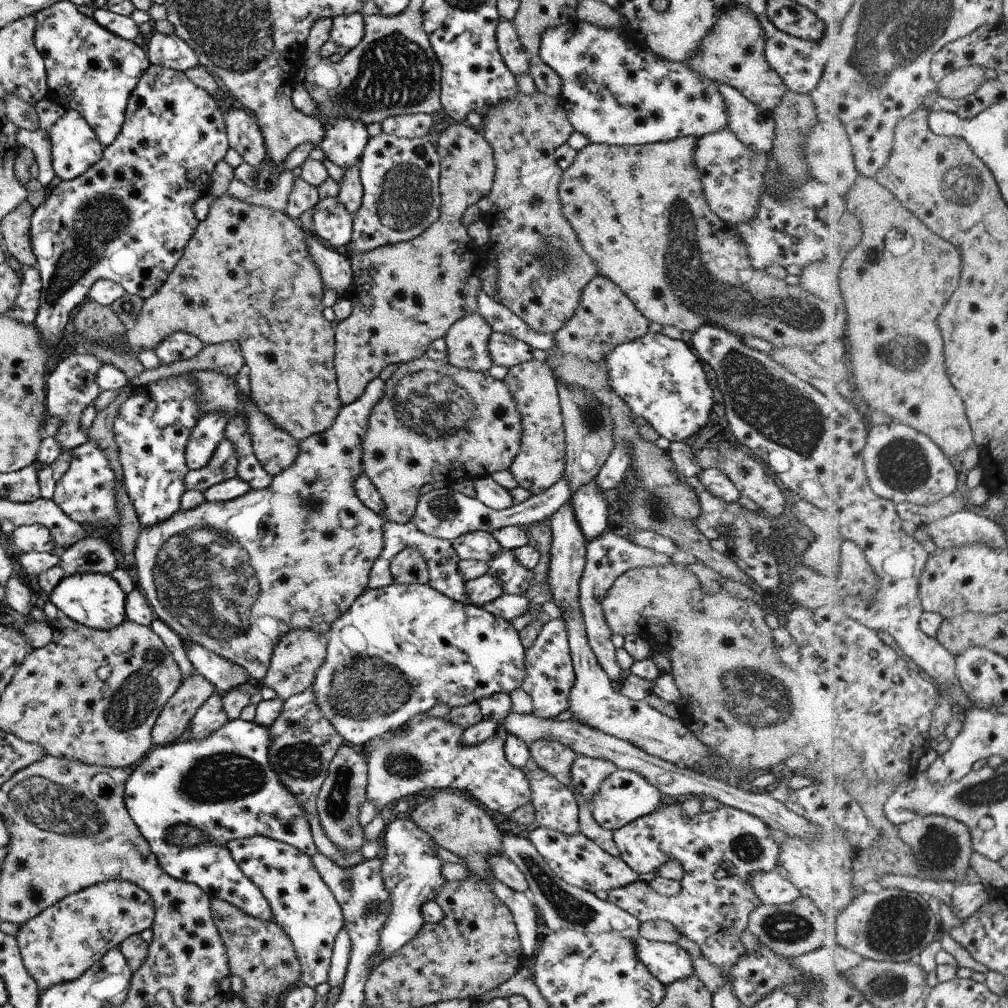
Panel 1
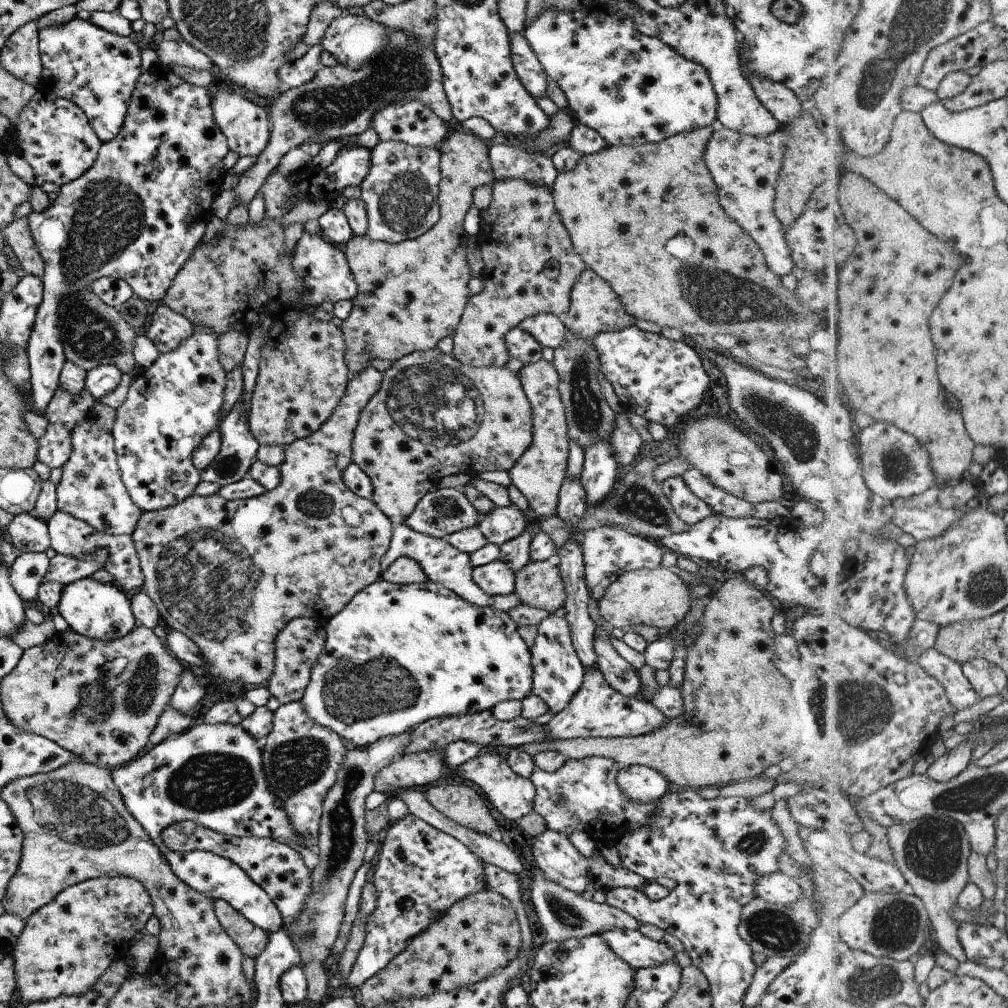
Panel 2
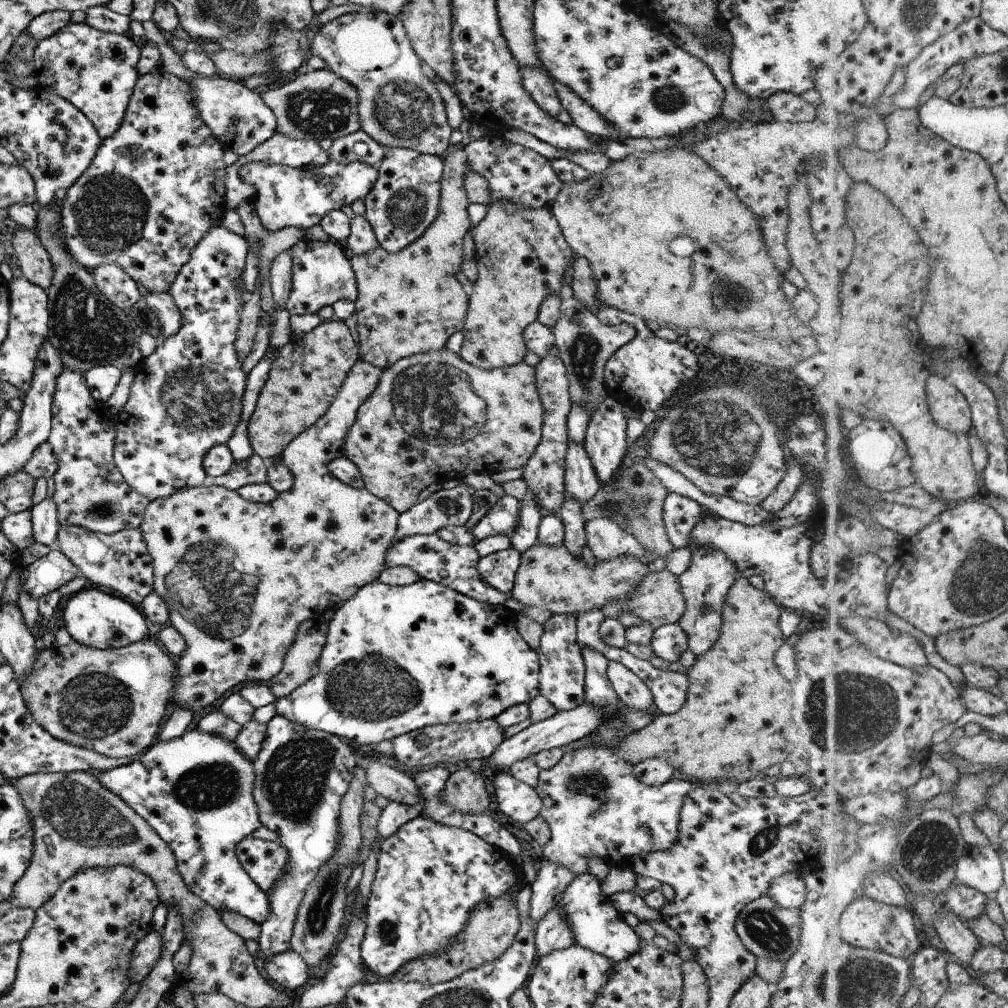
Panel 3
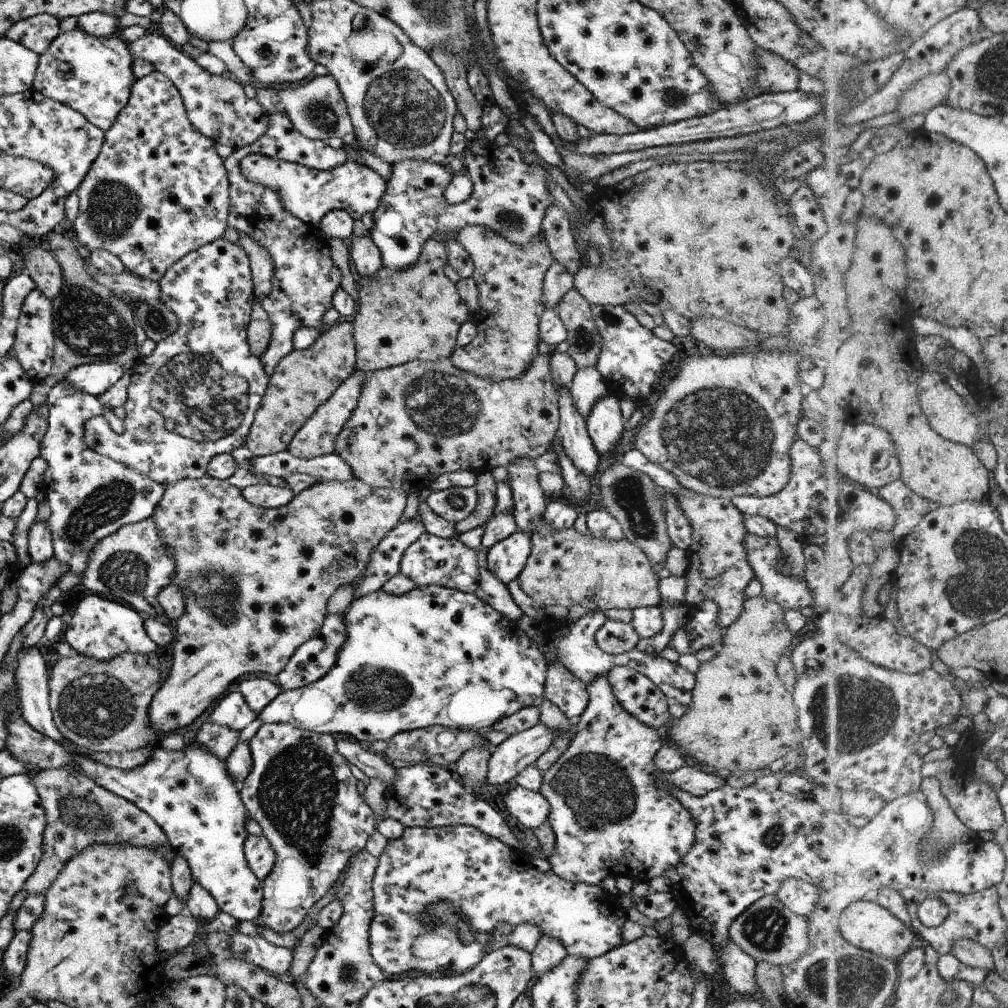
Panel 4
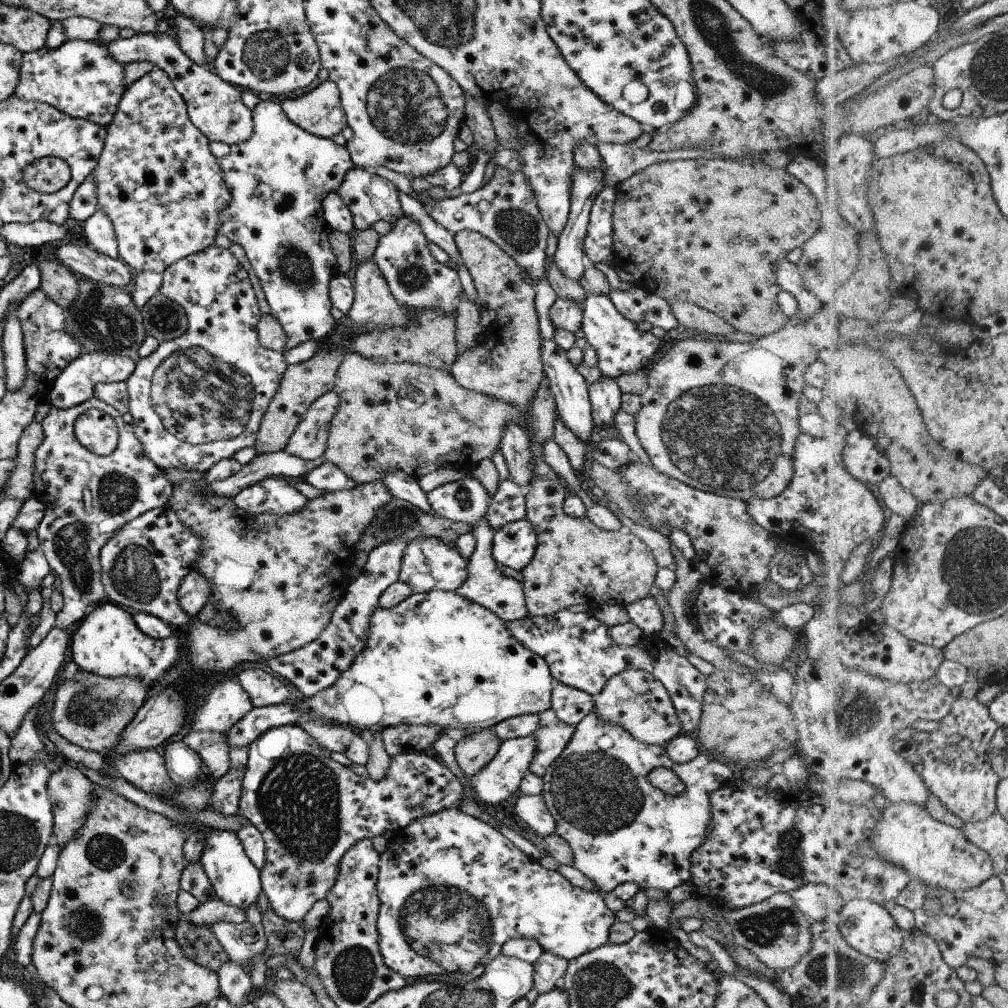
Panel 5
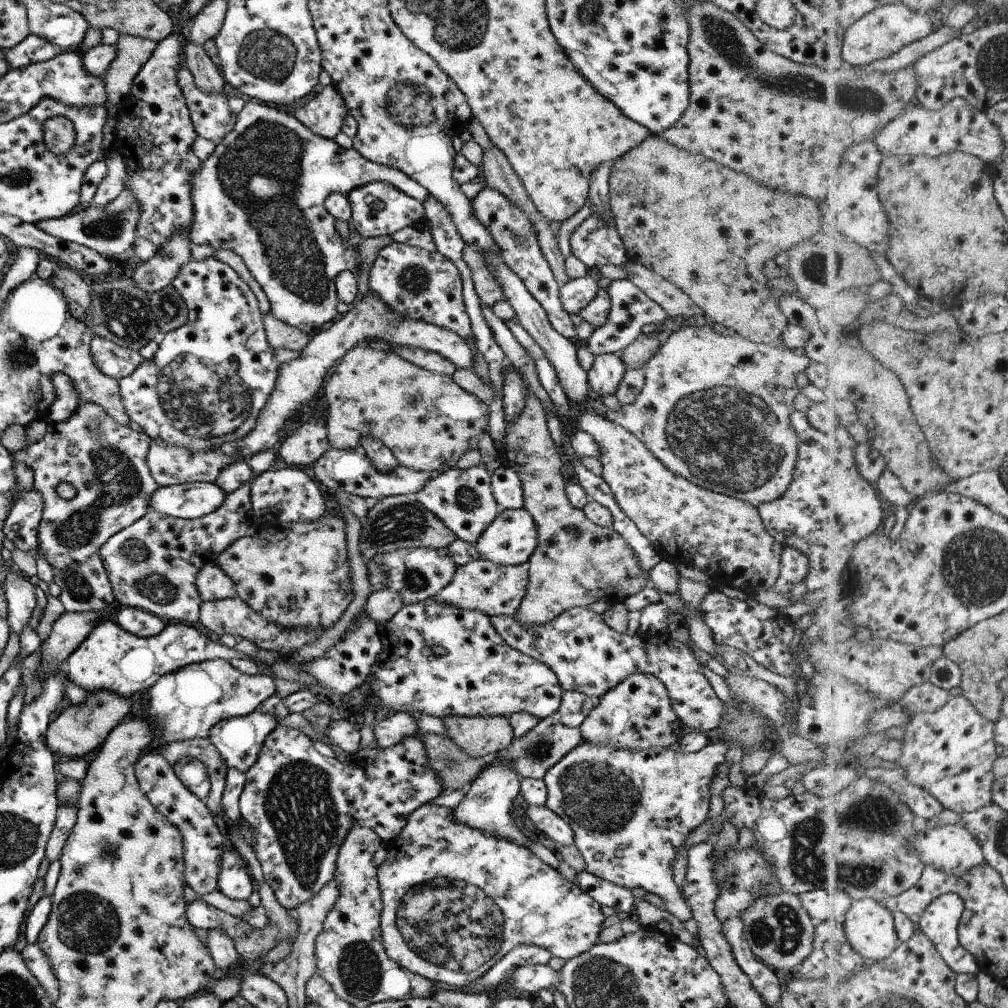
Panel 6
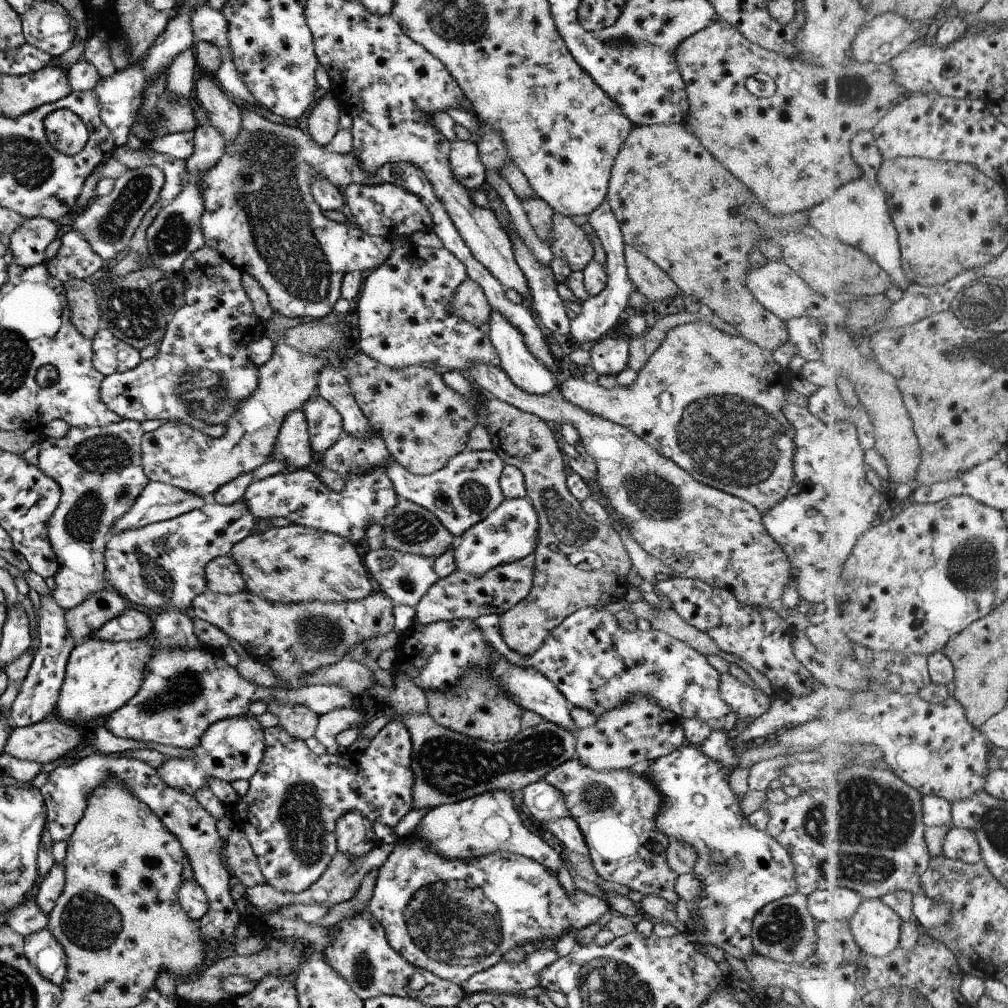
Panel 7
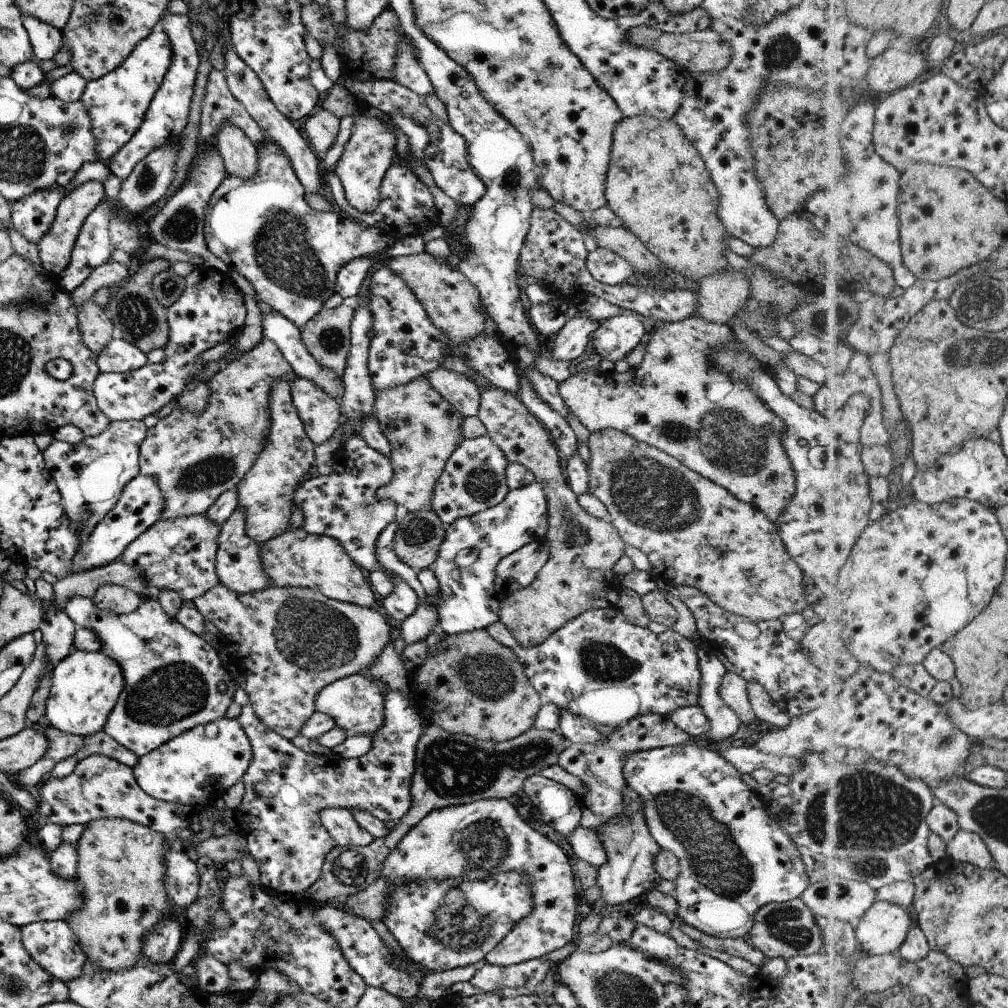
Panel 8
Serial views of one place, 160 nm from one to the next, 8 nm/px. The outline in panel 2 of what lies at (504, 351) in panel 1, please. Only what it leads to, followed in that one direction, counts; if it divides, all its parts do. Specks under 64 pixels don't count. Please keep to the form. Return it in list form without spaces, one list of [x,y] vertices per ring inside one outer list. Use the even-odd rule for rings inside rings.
[[[517,326],[510,328],[502,336],[502,341],[508,352],[508,358],[517,358],[523,365],[541,359],[541,347],[537,341]]]

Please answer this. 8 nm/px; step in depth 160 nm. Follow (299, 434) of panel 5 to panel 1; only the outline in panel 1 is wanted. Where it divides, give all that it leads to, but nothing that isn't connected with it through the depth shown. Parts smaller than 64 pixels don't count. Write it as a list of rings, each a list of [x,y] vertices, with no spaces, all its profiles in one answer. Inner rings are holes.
[[[378,377],[373,378],[357,400],[353,400],[350,404],[342,405],[333,420],[333,424],[320,434],[309,436],[307,439],[299,442],[299,452],[295,456],[295,460],[283,468],[277,476],[273,477],[267,488],[251,489],[245,492],[245,495],[239,496],[227,502],[201,502],[195,508],[189,510],[179,510],[166,520],[161,520],[158,524],[153,524],[151,528],[140,528],[137,538],[135,538],[135,546],[133,546],[133,571],[135,574],[135,587],[144,594],[148,606],[154,612],[154,619],[161,620],[169,629],[173,630],[179,636],[179,639],[187,642],[199,644],[205,650],[217,654],[217,656],[227,660],[233,664],[237,664],[239,668],[245,670],[245,674],[249,681],[260,683],[265,677],[269,667],[270,657],[279,642],[279,638],[289,632],[289,630],[298,630],[299,628],[307,628],[324,636],[329,630],[331,622],[336,620],[351,607],[353,600],[356,600],[361,593],[367,589],[368,574],[377,557],[381,554],[384,546],[383,542],[383,526],[384,518],[366,508],[355,496],[353,492],[353,480],[355,476],[360,474],[361,469],[361,438],[367,427],[367,416],[371,408],[379,402],[379,398],[383,396],[384,382]],[[341,510],[354,514],[359,517],[359,523],[355,524],[351,530],[343,530],[339,525],[337,513]],[[229,582],[241,582],[241,586],[235,586],[235,590],[239,590],[241,594],[241,608],[237,608],[237,604],[233,606],[233,602],[229,604]]]

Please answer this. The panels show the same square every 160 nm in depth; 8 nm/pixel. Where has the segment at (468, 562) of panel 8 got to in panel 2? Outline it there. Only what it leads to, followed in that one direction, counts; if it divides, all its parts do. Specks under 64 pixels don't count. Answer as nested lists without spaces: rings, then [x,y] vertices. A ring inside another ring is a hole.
[[[497,559],[480,567],[473,567],[471,578],[480,590],[489,596],[514,592],[512,570]]]

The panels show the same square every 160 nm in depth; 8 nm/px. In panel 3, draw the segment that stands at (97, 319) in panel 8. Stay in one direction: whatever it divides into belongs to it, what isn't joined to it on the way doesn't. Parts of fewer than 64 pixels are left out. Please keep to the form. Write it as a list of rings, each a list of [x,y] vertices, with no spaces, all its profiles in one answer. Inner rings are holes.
[[[14,227],[11,242],[22,276],[45,291],[51,282],[53,269],[35,230]]]

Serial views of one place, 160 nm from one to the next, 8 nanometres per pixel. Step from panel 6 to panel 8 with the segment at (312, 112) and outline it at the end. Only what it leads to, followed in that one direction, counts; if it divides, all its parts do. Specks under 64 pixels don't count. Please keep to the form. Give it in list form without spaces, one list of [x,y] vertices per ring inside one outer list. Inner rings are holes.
[[[317,108],[312,115],[307,118],[303,126],[303,132],[307,136],[310,149],[317,156],[325,155],[325,152],[335,142],[339,132],[340,120],[335,118],[331,112]]]

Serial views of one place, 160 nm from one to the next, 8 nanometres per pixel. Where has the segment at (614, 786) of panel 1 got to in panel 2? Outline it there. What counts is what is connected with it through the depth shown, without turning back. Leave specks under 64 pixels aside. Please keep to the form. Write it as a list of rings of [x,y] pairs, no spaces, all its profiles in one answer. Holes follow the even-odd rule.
[[[643,765],[618,769],[615,780],[617,788],[637,803],[658,801],[671,788],[660,773]]]

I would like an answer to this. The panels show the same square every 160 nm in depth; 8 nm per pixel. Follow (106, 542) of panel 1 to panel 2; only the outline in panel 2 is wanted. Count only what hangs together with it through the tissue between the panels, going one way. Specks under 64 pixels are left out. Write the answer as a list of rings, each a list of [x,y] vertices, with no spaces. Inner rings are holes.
[[[99,547],[82,557],[55,553],[55,556],[48,559],[48,571],[43,581],[53,580],[65,586],[70,582],[90,577],[95,571],[104,568],[106,558],[105,550]]]

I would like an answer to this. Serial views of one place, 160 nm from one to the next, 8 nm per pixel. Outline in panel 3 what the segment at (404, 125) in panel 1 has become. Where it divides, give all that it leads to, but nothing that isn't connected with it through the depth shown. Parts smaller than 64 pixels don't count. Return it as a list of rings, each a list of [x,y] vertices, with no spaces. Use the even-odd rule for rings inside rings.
[[[381,10],[345,13],[315,29],[311,40],[311,54],[325,62],[325,69],[345,79],[358,94],[356,106],[360,129],[384,147],[403,147],[420,153],[442,157],[449,144],[450,126],[447,124],[442,98],[437,92],[435,78],[414,53],[402,22],[395,15]]]

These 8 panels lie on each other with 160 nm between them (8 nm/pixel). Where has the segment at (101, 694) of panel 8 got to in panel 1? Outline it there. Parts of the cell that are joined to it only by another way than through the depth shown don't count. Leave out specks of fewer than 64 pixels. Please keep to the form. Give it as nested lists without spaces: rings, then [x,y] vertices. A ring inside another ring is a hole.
[[[85,573],[64,576],[47,600],[69,620],[93,630],[111,630],[125,620],[126,595],[110,575]]]

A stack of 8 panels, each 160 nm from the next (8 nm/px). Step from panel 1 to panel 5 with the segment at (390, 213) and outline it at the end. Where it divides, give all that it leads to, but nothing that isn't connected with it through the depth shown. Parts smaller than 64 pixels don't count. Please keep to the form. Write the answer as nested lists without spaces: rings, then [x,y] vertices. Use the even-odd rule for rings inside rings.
[[[449,163],[430,175],[409,178],[411,190],[422,201],[423,208],[430,216],[435,217],[436,223],[454,233],[463,229],[475,231],[494,242],[505,254],[508,254],[529,276],[537,282],[543,274],[545,239],[548,228],[543,222],[536,200],[521,171],[510,172],[506,166],[497,164],[488,182],[482,184],[472,193],[461,193],[456,197],[441,200],[431,199],[427,190],[432,186],[448,187],[460,183],[462,173],[454,164]],[[485,200],[487,210],[481,212],[477,202]],[[405,215],[395,219],[389,232],[379,235],[371,258],[399,304],[412,309],[439,309],[445,314],[455,314],[457,300],[462,294],[458,274],[431,256],[428,241],[418,222],[409,220]]]

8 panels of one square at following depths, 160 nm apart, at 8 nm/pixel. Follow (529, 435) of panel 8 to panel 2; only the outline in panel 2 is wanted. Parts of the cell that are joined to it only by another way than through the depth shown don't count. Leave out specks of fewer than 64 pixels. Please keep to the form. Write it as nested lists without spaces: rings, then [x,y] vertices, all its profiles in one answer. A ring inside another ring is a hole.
[[[525,179],[491,182],[491,202],[480,211],[479,230],[475,235],[483,261],[483,288],[468,298],[452,334],[451,356],[472,367],[501,367],[508,358],[502,336],[527,317],[549,313],[561,318],[568,309],[570,290],[586,264],[574,251],[570,236],[555,210],[551,190],[538,187]],[[553,559],[547,561],[528,561],[514,574],[514,593],[523,605],[544,610],[550,615],[561,607],[565,600],[562,578]]]

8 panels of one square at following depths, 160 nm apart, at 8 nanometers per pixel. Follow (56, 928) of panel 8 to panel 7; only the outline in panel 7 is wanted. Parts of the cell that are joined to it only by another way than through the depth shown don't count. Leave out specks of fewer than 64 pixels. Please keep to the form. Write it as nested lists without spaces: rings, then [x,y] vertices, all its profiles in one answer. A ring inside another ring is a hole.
[[[43,928],[23,937],[24,957],[45,980],[60,986],[65,979],[65,953],[54,936]]]

